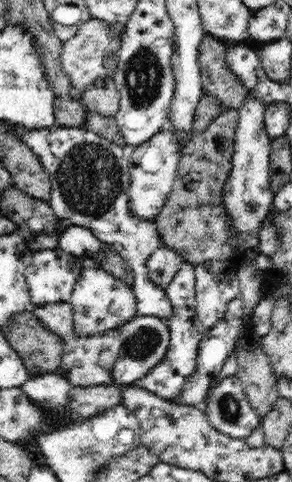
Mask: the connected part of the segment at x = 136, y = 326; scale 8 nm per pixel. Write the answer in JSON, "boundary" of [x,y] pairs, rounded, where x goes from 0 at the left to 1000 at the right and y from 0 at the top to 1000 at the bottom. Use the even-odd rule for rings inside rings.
{"boundary":[[[493,651],[459,660],[418,678],[432,712],[408,728],[394,759],[380,766],[380,780],[401,799],[445,799],[486,786],[562,741],[582,707],[582,685],[572,668],[551,658]]]}

